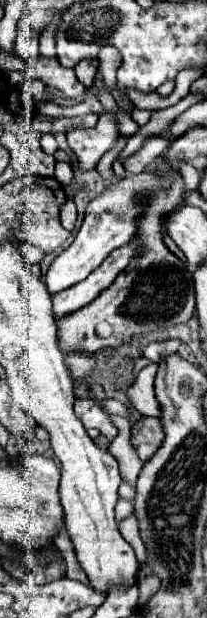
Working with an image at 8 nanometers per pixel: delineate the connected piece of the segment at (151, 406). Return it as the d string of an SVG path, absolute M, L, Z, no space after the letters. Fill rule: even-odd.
M157 364L145 366L139 372L133 386L127 390L127 396L129 396L131 404L143 416L161 416L159 414L161 408L159 408L157 398L155 398L155 372L157 372Z

